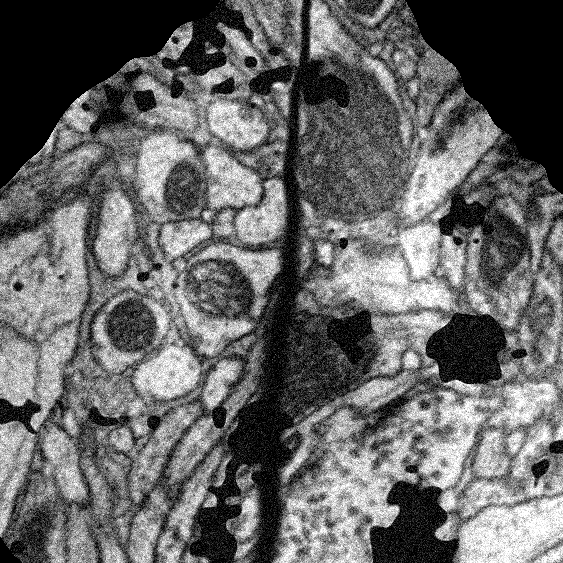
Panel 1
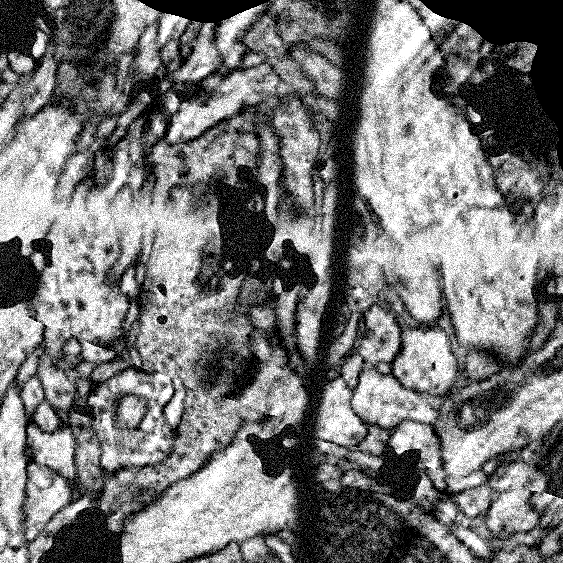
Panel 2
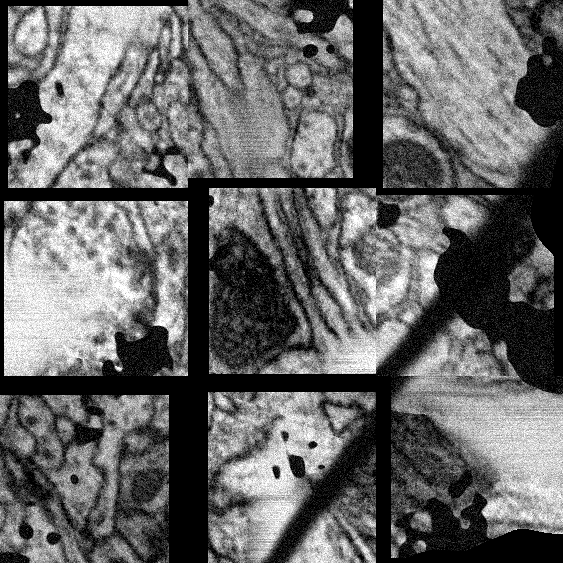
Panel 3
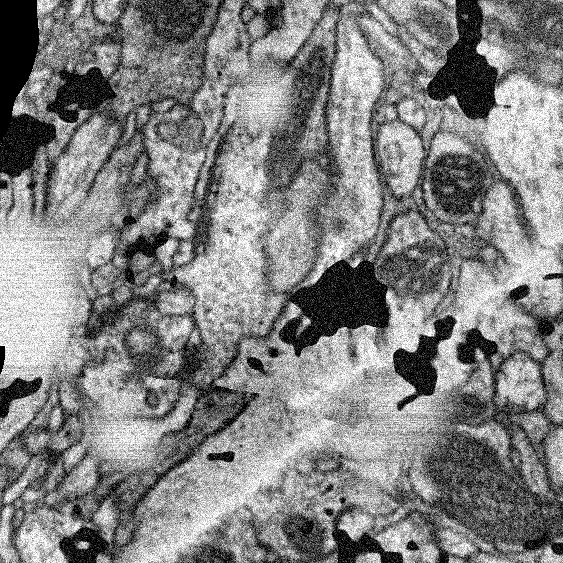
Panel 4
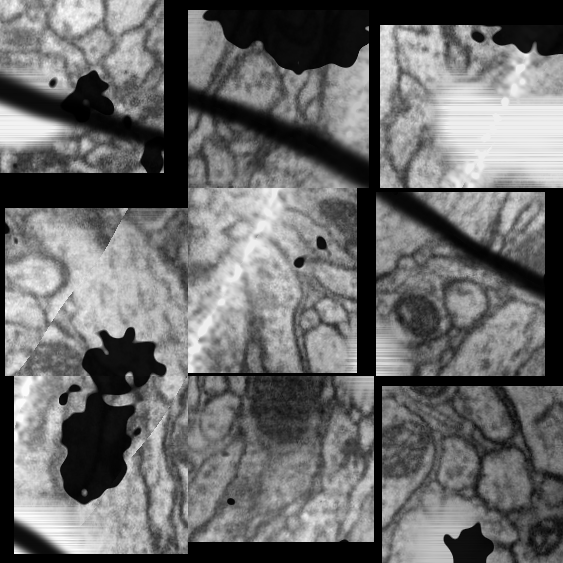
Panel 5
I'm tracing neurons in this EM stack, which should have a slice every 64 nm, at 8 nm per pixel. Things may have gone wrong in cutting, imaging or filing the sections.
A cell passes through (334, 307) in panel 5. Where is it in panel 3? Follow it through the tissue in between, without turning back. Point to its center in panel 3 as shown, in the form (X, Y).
(298, 75)

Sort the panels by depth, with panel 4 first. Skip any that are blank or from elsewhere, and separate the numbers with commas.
4, 5, 2, 3, 1

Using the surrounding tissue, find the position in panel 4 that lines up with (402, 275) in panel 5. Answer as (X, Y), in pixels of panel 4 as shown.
(288, 488)

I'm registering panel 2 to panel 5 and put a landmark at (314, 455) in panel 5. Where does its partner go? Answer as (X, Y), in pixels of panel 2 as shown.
(121, 103)

